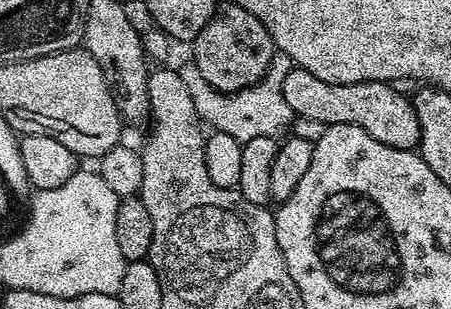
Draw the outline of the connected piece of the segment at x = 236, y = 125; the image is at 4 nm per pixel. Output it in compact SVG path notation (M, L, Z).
M275 53L263 78L235 94L221 94L219 90L212 88L212 84L208 84L208 80L200 76L200 68L193 64L181 67L180 73L192 95L192 104L196 104L199 119L217 133L227 134L237 142L244 143L256 140L256 136L281 139L287 133L285 130L289 128L290 121L295 121L296 116L292 108L288 108L288 100L284 100L284 76L288 76L291 68L292 63L288 56Z

